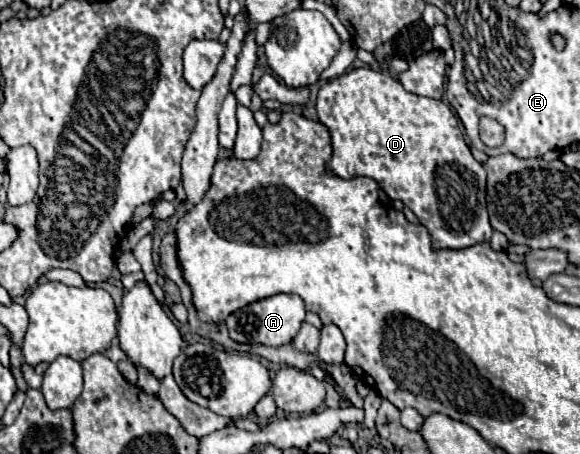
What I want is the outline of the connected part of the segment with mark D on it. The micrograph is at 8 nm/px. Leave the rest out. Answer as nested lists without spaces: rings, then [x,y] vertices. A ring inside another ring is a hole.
[[[354,68],[326,82],[318,90],[316,112],[318,120],[332,136],[334,154],[330,170],[340,178],[374,178],[392,200],[402,200],[404,206],[416,214],[420,224],[430,232],[434,250],[462,250],[490,240],[494,230],[490,226],[484,200],[486,170],[470,154],[460,132],[458,118],[442,100],[406,92],[398,80],[370,68]]]

